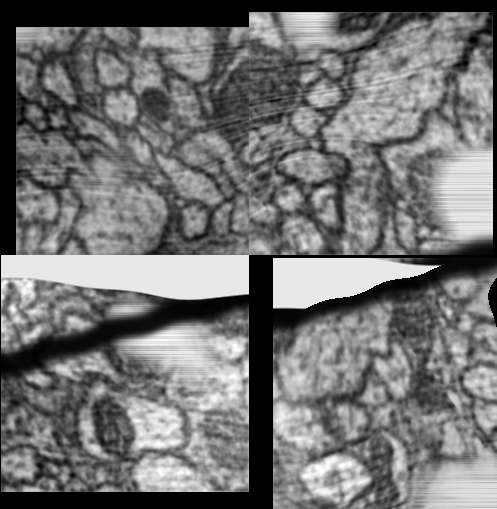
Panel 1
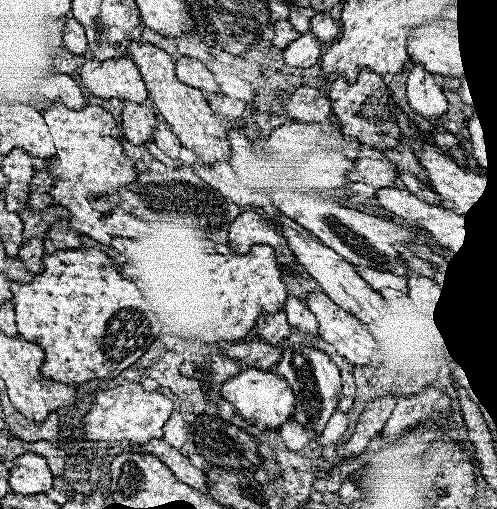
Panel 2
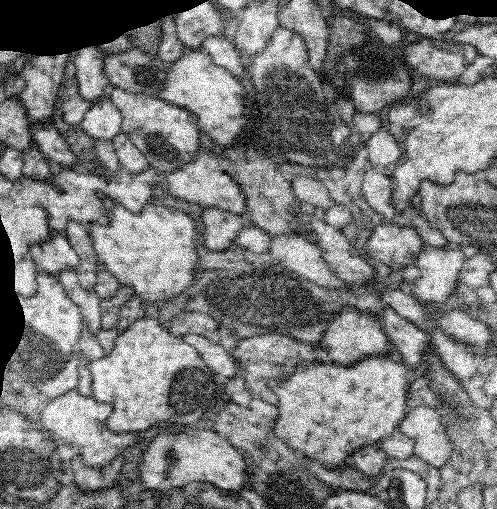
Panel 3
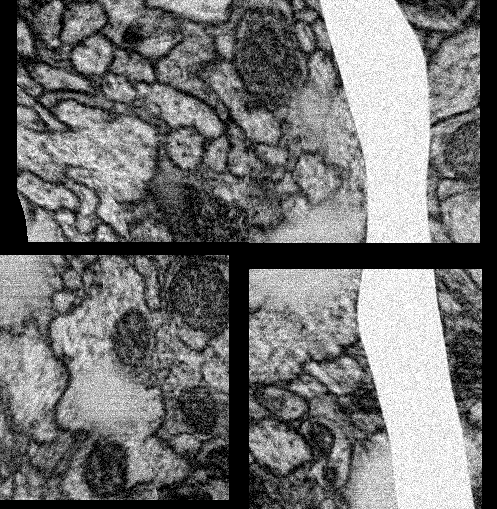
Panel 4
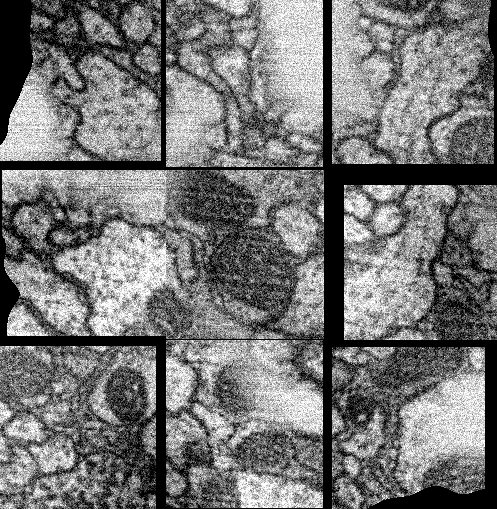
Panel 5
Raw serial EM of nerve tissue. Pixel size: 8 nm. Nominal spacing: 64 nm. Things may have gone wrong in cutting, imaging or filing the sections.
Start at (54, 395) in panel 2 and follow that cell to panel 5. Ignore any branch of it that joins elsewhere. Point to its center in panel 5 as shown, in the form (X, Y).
(65, 306)

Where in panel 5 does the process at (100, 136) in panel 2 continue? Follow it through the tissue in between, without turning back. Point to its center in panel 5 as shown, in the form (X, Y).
(119, 114)

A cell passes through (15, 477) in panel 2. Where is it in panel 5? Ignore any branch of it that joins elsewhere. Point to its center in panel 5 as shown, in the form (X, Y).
(26, 429)

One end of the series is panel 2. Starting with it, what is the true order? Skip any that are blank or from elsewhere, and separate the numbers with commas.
2, 3, 1, 4, 5

